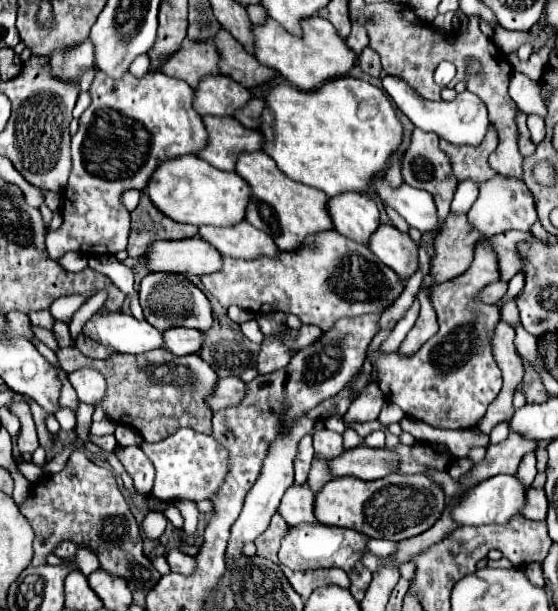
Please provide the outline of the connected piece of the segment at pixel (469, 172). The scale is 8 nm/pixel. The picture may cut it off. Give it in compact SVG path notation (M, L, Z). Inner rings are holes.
M490 125L490 133L486 133L486 141L482 141L482 145L476 147L474 145L456 147L446 141L440 141L440 149L450 157L458 181L474 179L478 183L484 183L496 175L488 165L488 155L490 151L496 149L496 145L498 145L498 131L494 129L494 125Z

